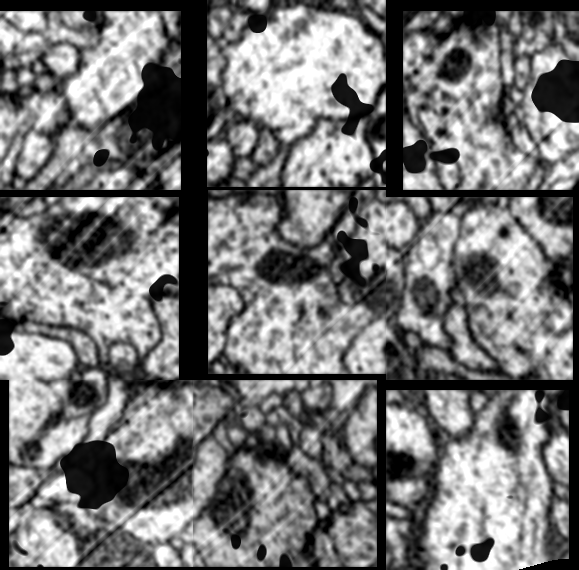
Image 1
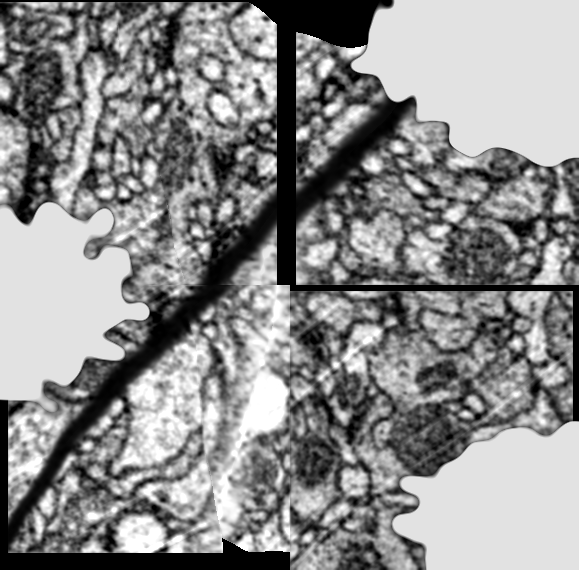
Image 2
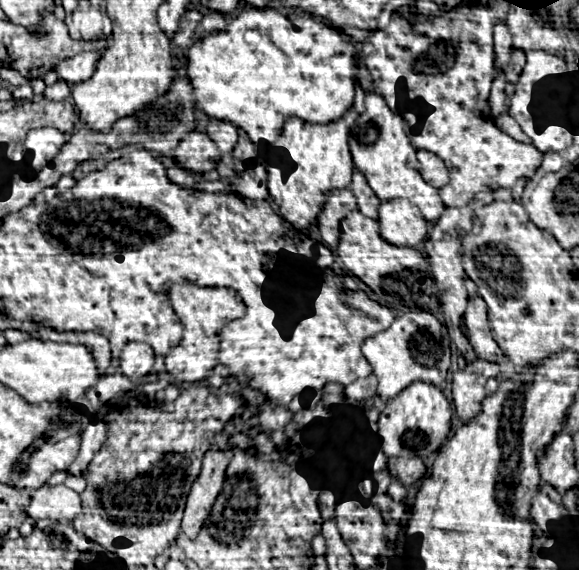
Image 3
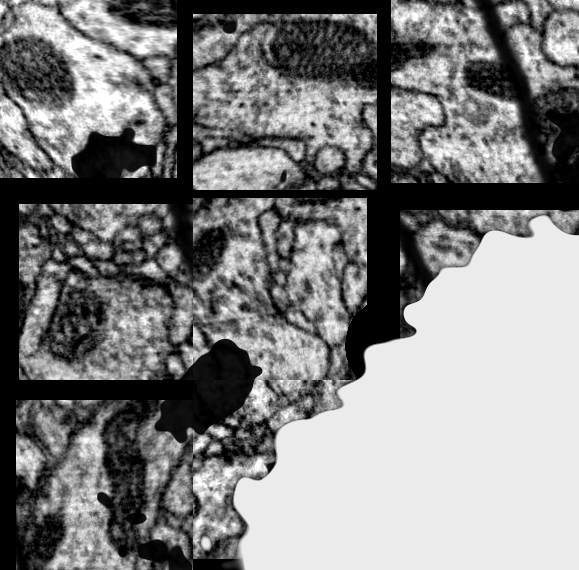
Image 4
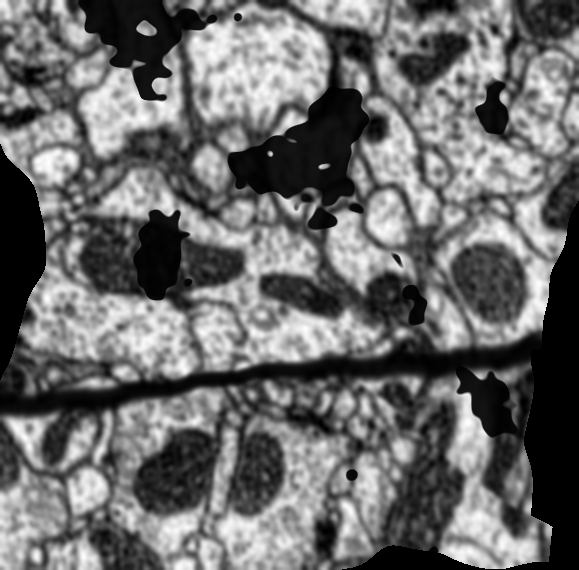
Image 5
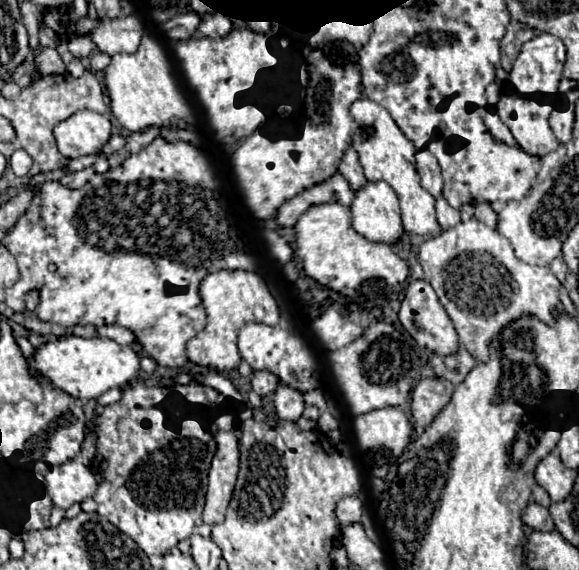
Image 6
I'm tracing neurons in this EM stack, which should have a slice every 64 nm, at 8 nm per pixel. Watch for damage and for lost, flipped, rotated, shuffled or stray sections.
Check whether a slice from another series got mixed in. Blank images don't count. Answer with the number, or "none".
2

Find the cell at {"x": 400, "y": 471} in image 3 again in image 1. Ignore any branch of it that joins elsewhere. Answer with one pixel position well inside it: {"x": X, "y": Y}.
{"x": 405, "y": 492}

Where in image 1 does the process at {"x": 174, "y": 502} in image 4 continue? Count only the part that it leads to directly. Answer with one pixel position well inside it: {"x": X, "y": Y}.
{"x": 563, "y": 464}

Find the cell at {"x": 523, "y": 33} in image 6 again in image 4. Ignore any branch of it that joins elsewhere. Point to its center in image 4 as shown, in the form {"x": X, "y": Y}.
{"x": 285, "y": 234}

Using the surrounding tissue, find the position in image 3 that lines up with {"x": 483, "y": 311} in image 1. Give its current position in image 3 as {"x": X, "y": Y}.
{"x": 505, "y": 306}

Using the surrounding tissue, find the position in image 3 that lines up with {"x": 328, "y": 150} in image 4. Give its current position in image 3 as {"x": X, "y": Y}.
{"x": 134, "y": 348}

